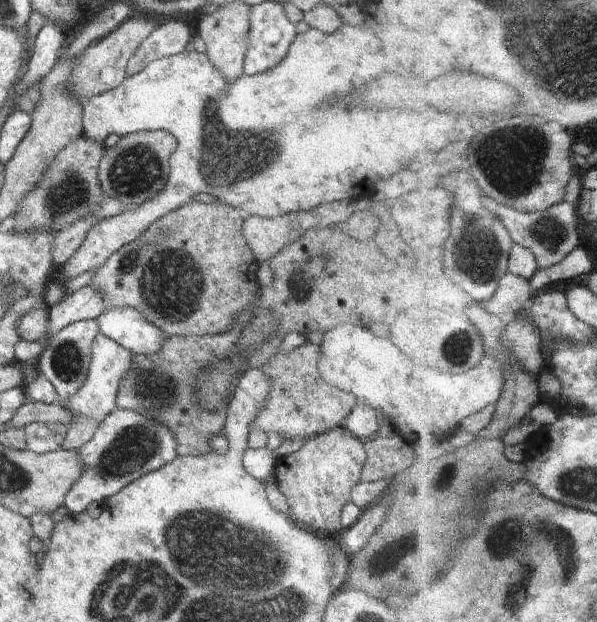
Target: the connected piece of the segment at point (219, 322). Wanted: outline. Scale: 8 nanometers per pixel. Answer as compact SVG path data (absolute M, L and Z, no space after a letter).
M192 200L190 203L183 205L183 207L167 213L165 217L157 219L157 222L153 223L141 237L121 247L119 251L115 251L115 253L105 261L105 264L96 271L96 275L89 284L104 297L106 311L112 308L131 307L139 312L140 315L143 315L153 326L156 326L161 332L164 332L167 337L202 337L226 333L228 330L233 330L237 317L242 312L247 312L254 305L256 294L261 287L256 277L258 262L253 256L243 235L243 221L236 209L228 204L222 204L221 202L203 203Z

